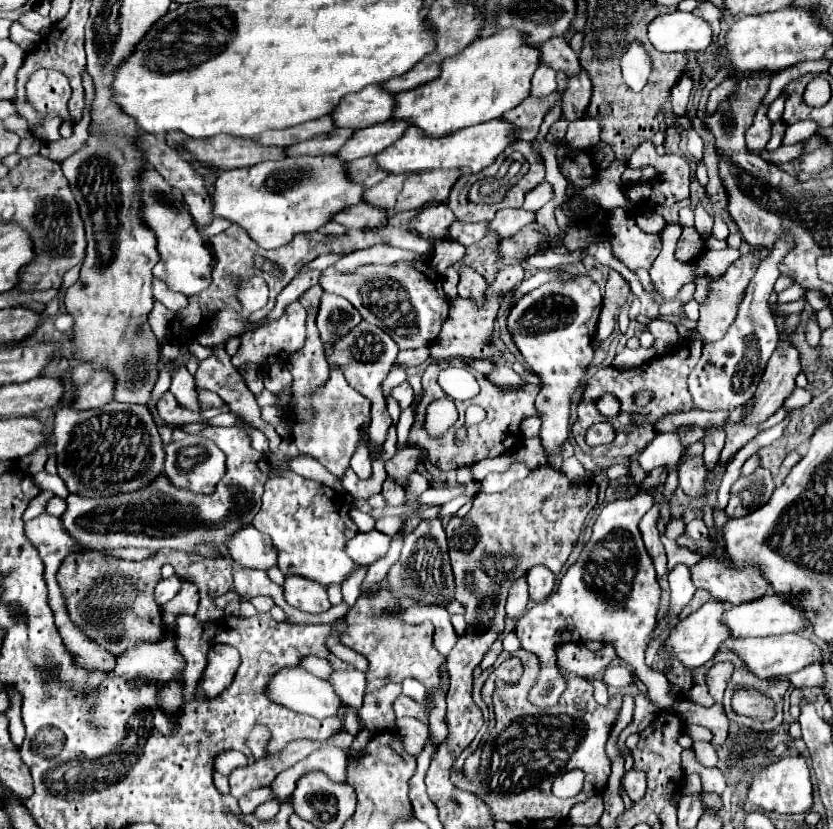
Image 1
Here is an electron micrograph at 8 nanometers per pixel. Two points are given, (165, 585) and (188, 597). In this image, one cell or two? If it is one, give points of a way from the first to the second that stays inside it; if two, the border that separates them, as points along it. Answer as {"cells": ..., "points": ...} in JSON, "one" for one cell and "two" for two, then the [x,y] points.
{"cells":"two","points":[[161,606],[166,605],[168,601],[171,601],[174,597],[176,597],[177,592],[181,591],[184,582]]}

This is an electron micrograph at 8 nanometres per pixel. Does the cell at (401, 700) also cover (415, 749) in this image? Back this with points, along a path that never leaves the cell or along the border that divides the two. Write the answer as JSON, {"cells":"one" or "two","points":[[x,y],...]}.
{"cells":"two","points":[[397,719],[400,719],[400,717],[410,716],[419,719],[420,721],[422,721],[422,723],[428,725]]}

